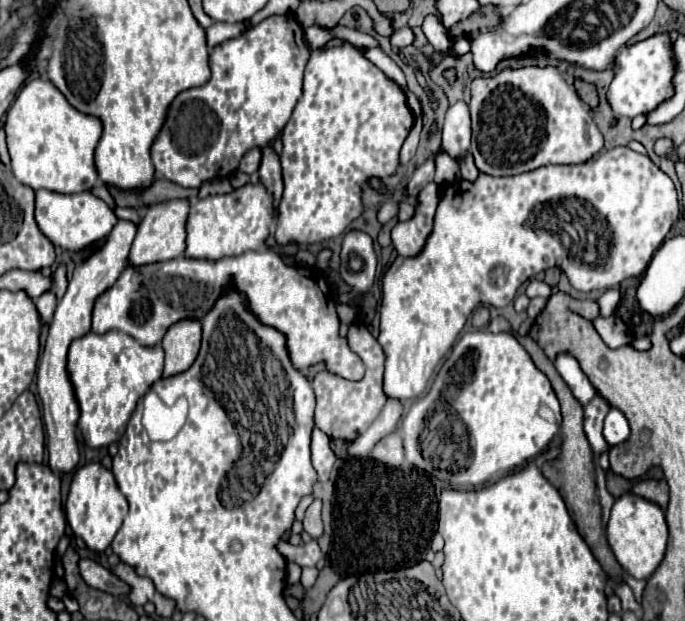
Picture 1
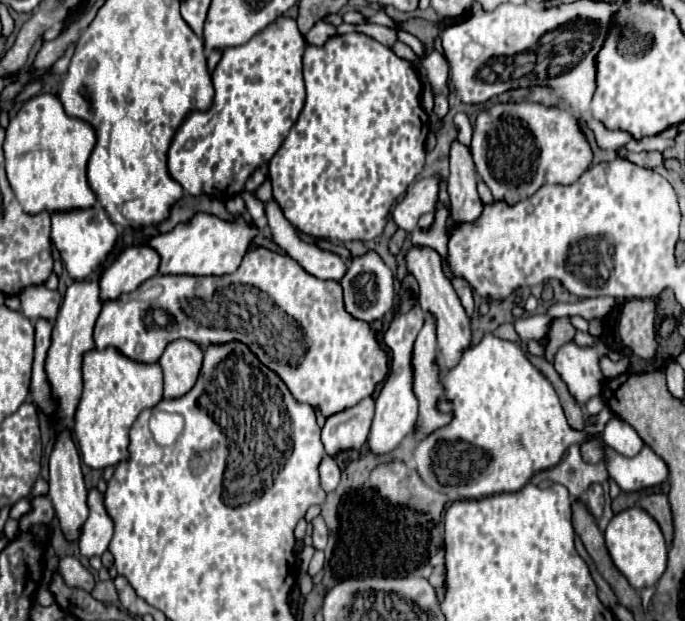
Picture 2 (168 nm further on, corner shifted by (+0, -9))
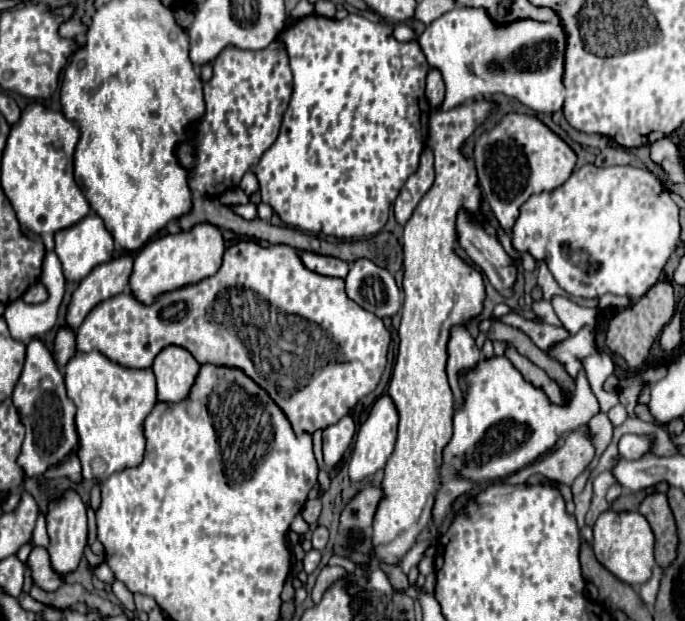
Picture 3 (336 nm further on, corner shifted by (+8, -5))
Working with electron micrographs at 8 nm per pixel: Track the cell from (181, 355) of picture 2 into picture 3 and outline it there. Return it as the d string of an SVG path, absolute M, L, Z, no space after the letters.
M169 345L153 361L156 377L157 399L167 403L179 403L187 397L197 373L197 359L183 347Z

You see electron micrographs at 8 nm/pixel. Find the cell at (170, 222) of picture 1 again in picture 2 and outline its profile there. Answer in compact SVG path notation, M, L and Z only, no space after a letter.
M129 247L115 263L99 273L99 299L113 301L123 293L135 291L159 269L159 255L151 247Z

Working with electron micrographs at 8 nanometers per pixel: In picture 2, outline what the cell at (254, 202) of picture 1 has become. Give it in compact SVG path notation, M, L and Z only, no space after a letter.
M197 213L191 221L179 223L173 231L153 237L149 241L149 247L155 249L161 257L161 275L227 275L239 267L255 235L257 227L253 223L247 223L243 217L239 217L237 221L223 221L209 213Z

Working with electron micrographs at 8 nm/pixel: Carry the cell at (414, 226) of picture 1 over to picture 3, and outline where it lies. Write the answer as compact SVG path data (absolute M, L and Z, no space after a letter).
M463 325L451 327L449 341L447 341L447 379L455 395L455 405L461 405L463 401L463 393L457 381L457 371L465 367L475 367L479 357L481 357L481 349L477 349L469 331Z

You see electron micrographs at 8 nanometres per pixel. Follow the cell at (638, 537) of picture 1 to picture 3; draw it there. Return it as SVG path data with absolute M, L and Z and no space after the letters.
M605 511L599 515L593 527L593 551L601 565L605 565L615 577L629 585L641 585L651 577L651 569L655 565L653 559L653 545L655 537L647 519L639 511Z

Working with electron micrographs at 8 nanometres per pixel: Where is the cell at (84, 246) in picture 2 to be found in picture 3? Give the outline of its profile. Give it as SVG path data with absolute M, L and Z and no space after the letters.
M97 213L85 215L75 225L61 229L55 233L55 253L63 265L63 275L67 281L81 281L89 275L89 271L101 263L107 263L113 253L113 237L105 229L103 219Z

